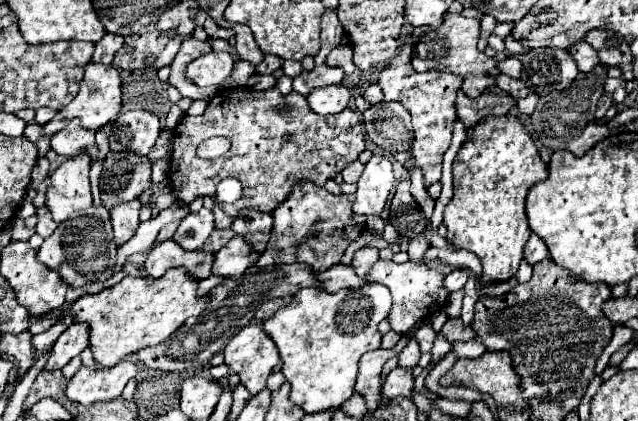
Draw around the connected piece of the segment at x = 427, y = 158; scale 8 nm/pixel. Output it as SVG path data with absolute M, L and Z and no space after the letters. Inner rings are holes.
M411 39L405 41L403 49L399 55L395 55L389 65L381 71L379 75L379 87L385 93L385 101L399 101L405 105L405 109L413 117L413 157L417 165L423 169L425 175L425 185L429 187L431 183L441 179L441 163L443 163L443 153L447 151L451 143L451 133L453 133L453 121L457 119L455 115L455 95L461 87L461 79L451 73L443 71L425 71L417 73L411 67Z

